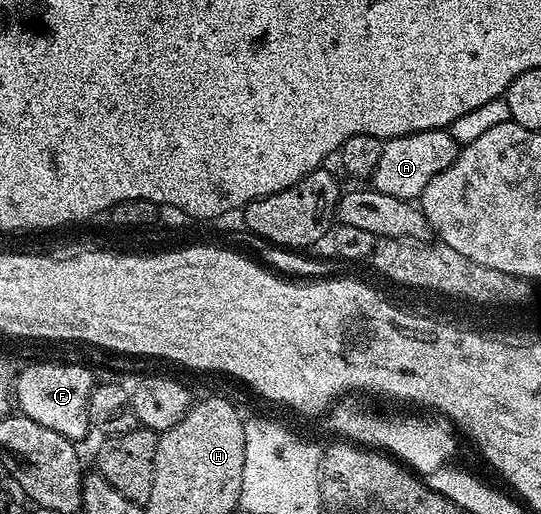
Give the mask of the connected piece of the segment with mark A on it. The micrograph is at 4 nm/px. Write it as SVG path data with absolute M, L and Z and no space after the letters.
M446 129L421 131L385 140L380 161L372 176L373 190L388 193L388 197L417 200L424 185L428 185L428 181L432 181L436 173L444 173L444 169L448 169L448 165L452 165L452 161L458 159L459 150L459 140Z

